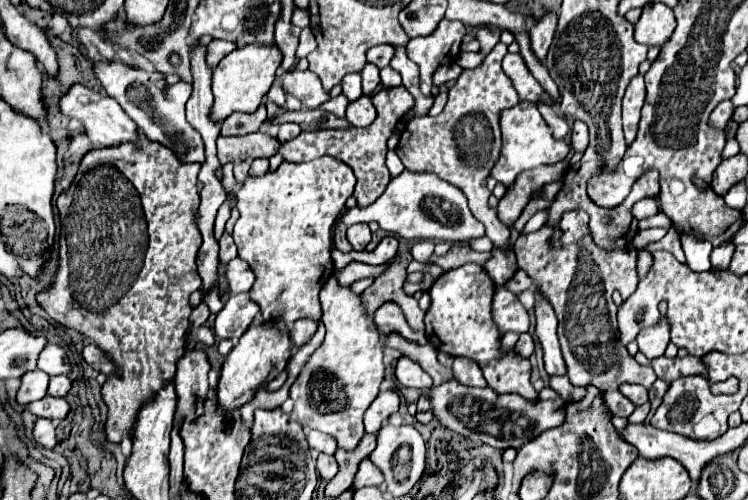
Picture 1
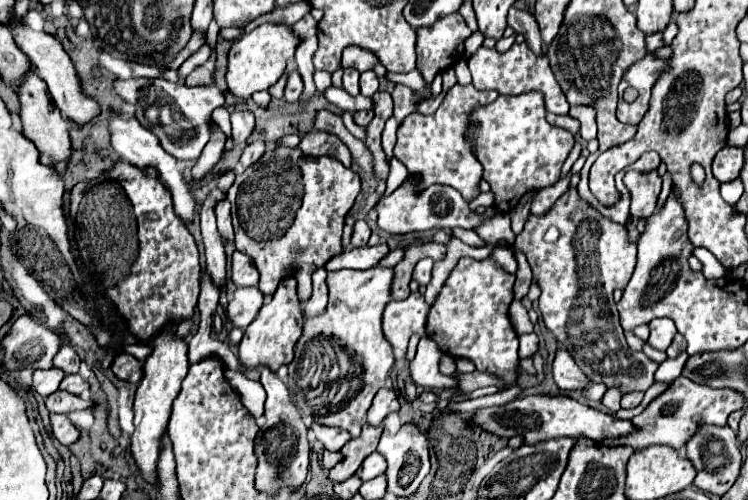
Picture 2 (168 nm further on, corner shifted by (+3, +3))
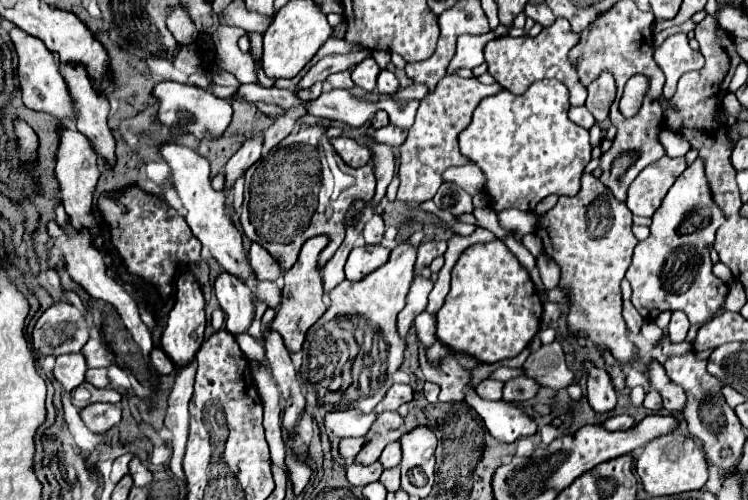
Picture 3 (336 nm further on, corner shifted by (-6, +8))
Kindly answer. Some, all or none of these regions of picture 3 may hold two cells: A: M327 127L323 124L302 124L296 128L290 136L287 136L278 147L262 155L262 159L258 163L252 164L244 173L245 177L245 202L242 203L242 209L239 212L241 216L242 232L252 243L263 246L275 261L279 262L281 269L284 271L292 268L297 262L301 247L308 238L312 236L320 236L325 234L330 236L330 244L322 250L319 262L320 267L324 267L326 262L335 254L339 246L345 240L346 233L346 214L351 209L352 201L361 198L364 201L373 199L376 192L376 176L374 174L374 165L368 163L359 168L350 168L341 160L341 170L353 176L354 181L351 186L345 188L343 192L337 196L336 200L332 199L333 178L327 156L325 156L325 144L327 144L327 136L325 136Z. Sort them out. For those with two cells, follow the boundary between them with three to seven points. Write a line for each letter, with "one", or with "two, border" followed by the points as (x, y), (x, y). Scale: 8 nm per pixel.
A: one

